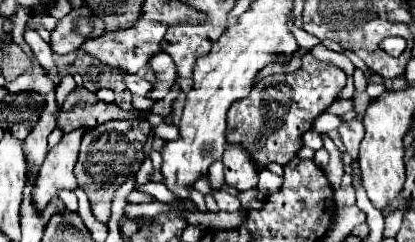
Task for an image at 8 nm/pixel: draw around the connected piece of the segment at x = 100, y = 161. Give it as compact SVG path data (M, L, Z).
M143 119L129 121L111 121L95 127L95 131L87 131L81 141L79 161L75 165L75 177L79 187L87 193L91 211L103 209L105 203L111 203L113 193L119 185L125 183L127 177L133 177L145 159L145 141L151 131L151 125Z

